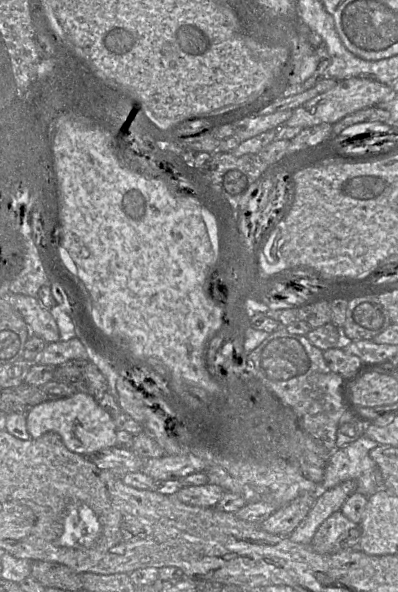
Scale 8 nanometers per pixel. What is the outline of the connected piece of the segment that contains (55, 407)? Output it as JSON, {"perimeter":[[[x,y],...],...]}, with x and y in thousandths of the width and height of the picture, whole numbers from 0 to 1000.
{"perimeter":[[[191,662],[166,672],[118,676],[85,686],[65,699],[65,715],[80,742],[118,730],[138,730],[176,762],[209,770],[231,770],[291,752],[294,721],[286,706],[229,667],[209,662]]]}

